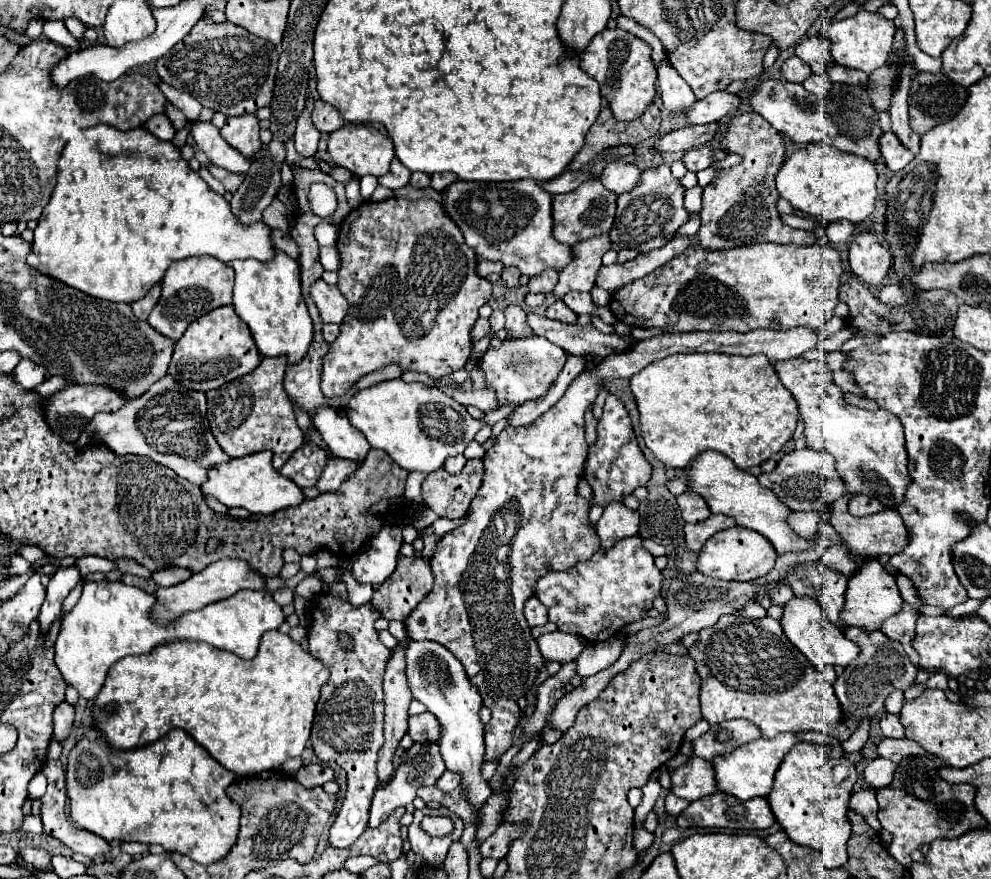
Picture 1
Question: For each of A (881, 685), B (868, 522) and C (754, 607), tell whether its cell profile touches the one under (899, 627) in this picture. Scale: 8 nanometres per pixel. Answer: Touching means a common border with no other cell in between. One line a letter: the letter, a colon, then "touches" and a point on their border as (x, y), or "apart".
A: touches (890, 638)
B: apart
C: apart

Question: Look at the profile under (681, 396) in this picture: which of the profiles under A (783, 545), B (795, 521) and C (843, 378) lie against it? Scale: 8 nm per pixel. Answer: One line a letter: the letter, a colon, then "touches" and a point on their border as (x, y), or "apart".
A: touches (718, 453)
B: apart
C: apart

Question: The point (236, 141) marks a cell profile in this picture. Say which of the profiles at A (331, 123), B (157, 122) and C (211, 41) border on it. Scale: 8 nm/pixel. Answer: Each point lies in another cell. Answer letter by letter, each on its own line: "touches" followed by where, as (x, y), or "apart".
A: apart
B: apart
C: touches (242, 114)

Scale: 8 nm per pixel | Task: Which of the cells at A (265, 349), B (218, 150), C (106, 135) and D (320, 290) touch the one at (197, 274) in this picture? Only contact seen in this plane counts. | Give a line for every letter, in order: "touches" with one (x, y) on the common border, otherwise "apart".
A: touches (234, 280)
B: apart
C: touches (192, 256)
D: apart

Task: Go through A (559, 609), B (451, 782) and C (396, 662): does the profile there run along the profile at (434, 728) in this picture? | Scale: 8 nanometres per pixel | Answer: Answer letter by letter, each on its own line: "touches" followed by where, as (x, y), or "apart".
A: apart
B: apart
C: touches (408, 724)

